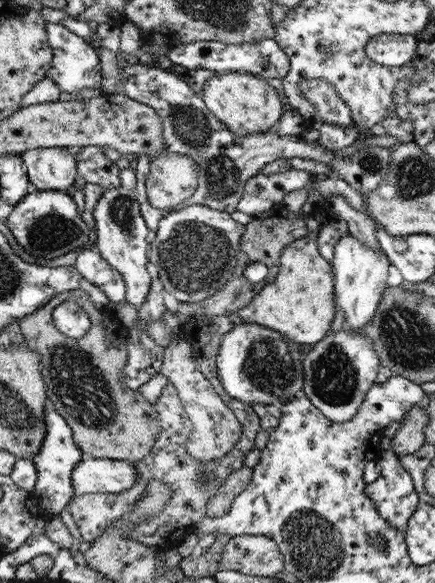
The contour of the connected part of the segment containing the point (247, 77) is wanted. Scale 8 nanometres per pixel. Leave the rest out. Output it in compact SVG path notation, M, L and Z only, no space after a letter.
M246 72L220 73L204 85L201 97L205 105L232 132L245 135L249 132L274 130L285 112L284 104L274 86L264 79Z

